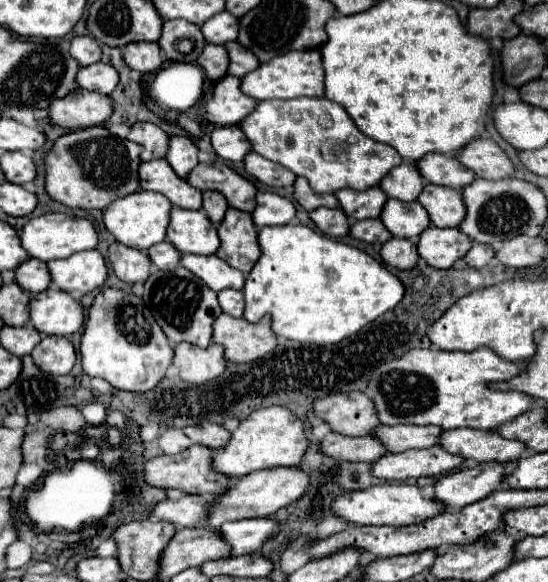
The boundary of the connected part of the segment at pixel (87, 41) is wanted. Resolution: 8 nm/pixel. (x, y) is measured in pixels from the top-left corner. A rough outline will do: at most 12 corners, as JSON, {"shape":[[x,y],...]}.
{"shape":[[75,36],[69,54],[79,66],[99,62],[101,44],[93,36]]}

